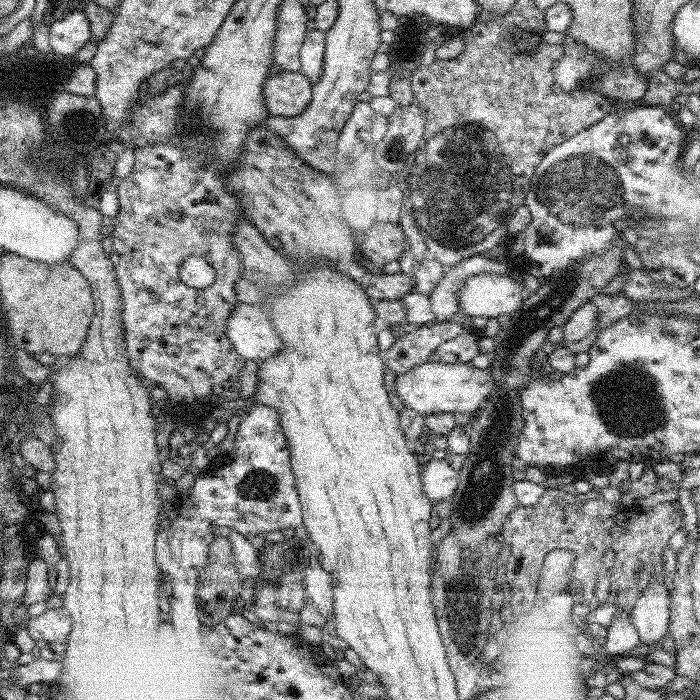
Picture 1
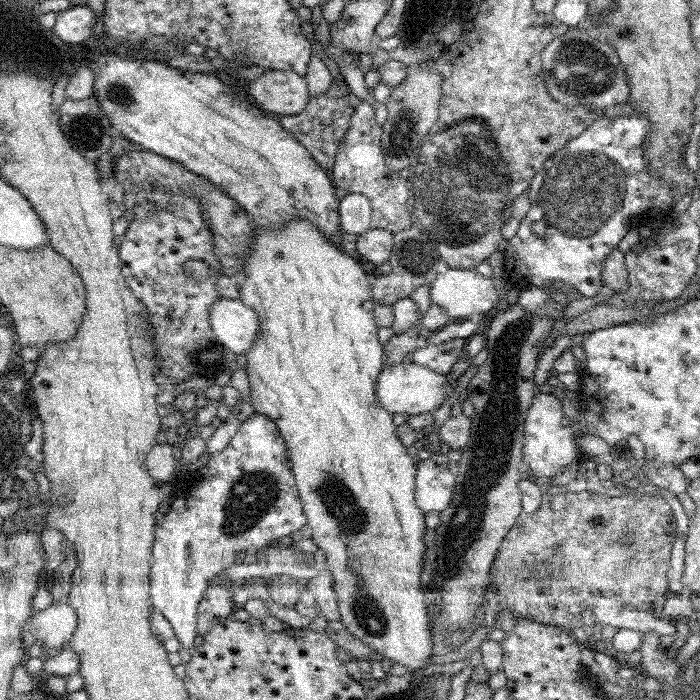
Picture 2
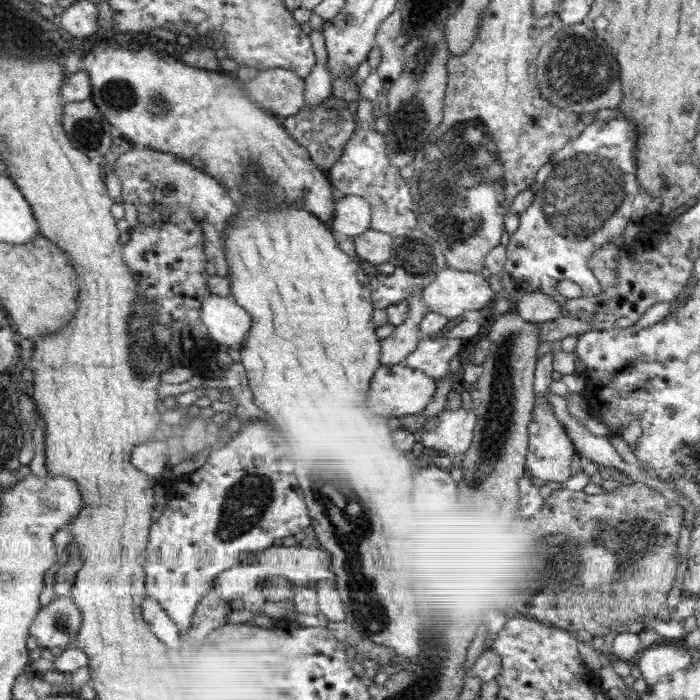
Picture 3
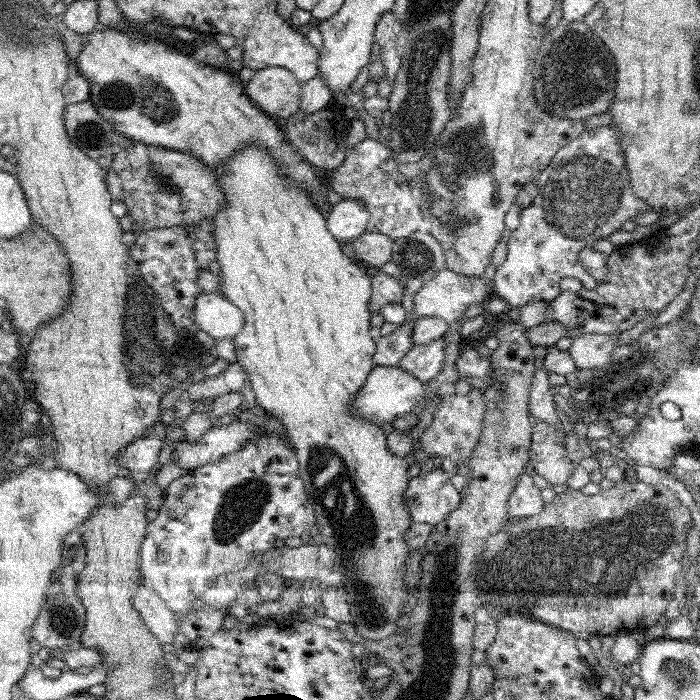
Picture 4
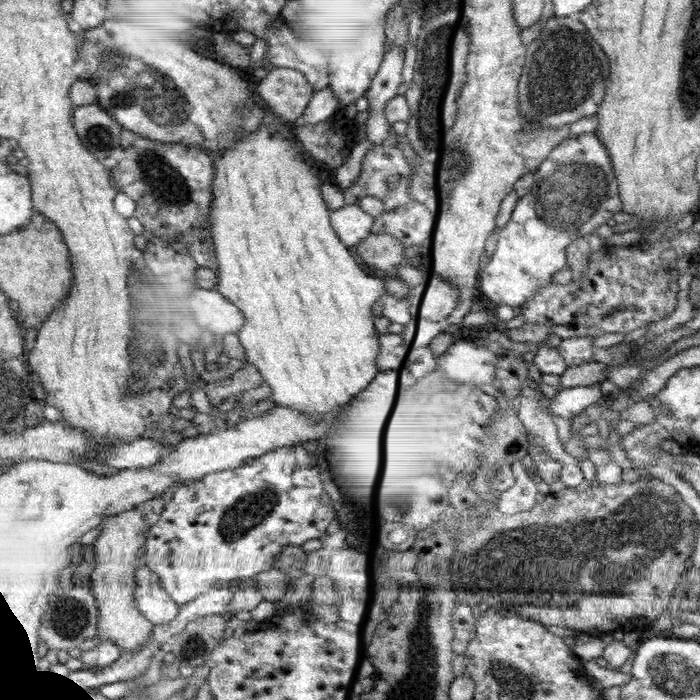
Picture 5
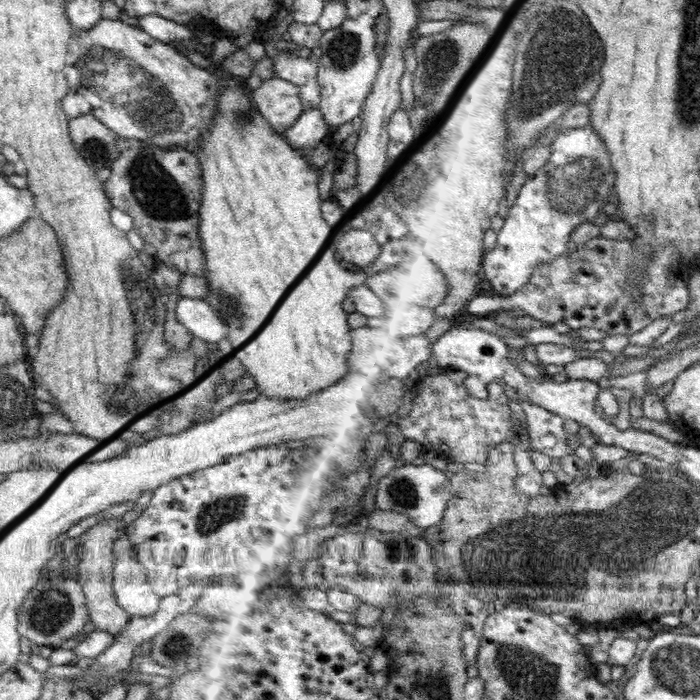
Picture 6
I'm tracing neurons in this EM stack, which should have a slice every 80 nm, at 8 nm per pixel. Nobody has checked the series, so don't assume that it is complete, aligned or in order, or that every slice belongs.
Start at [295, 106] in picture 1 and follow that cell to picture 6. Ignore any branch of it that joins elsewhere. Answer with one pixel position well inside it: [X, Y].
[279, 101]

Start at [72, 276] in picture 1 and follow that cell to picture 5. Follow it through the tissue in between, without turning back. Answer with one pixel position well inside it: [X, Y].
[34, 268]

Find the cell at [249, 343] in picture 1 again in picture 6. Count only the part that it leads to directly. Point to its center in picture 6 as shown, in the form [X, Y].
[196, 315]

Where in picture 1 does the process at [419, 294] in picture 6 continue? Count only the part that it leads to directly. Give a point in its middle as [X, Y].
[486, 295]

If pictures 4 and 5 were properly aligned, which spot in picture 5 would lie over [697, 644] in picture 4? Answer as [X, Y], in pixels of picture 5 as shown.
[691, 643]

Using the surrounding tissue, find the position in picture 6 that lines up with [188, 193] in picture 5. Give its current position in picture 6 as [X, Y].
[185, 204]

